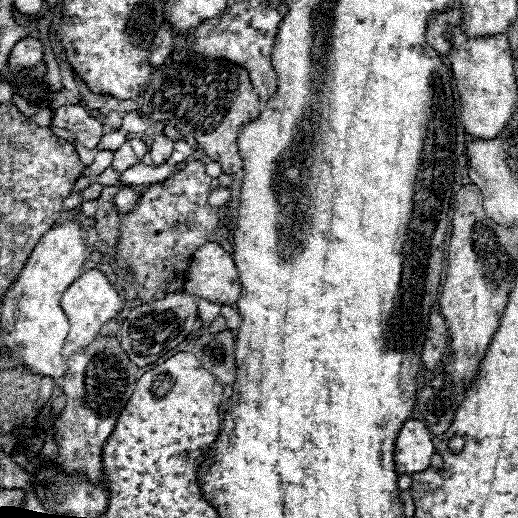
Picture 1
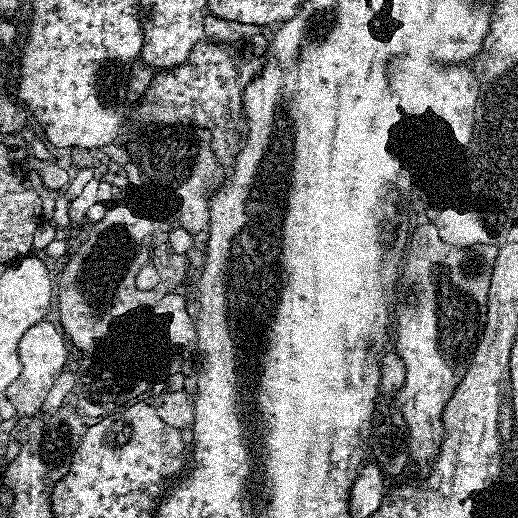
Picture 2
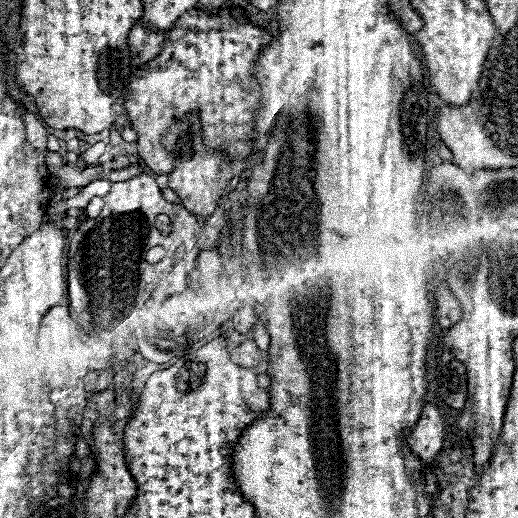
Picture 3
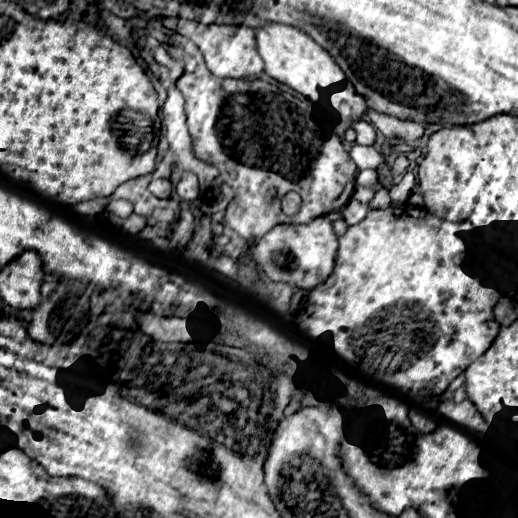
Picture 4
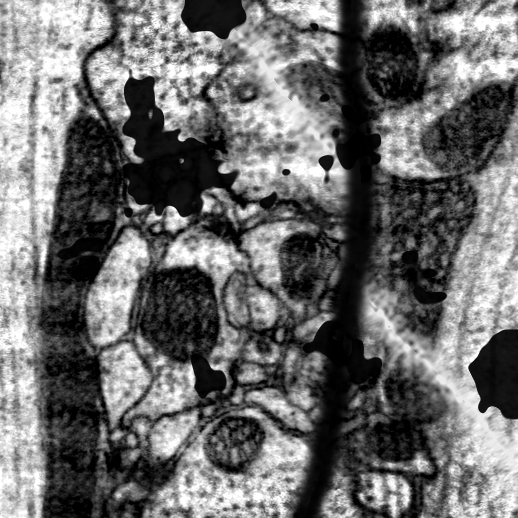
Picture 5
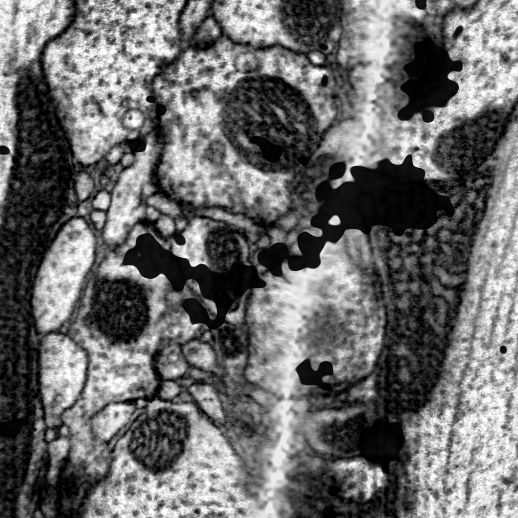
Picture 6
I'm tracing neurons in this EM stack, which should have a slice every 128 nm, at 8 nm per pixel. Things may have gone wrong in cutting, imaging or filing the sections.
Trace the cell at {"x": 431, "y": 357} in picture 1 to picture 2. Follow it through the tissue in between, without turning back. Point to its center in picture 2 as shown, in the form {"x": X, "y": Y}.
{"x": 393, "y": 370}

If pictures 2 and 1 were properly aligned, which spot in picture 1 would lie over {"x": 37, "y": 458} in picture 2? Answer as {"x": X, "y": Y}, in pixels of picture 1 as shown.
{"x": 85, "y": 413}

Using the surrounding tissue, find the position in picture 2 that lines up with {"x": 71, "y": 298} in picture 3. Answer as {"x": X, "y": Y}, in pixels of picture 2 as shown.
{"x": 57, "y": 317}

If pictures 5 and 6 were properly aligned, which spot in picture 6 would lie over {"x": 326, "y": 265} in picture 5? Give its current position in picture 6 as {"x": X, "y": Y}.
{"x": 251, "y": 260}

